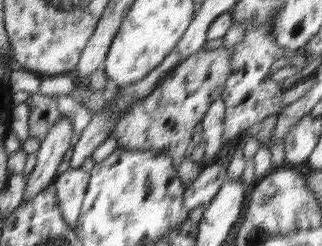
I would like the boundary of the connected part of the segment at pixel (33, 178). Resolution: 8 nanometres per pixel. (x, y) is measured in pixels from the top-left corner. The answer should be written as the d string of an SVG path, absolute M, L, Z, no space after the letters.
M62 114L56 123L50 128L48 133L41 139L40 147L37 151L36 163L32 173L27 178L27 186L24 192L23 201L31 201L42 190L46 190L48 185L56 182L52 182L52 179L58 175L58 167L62 163L63 159L69 155L70 149L74 146L77 135L72 128L72 121Z

